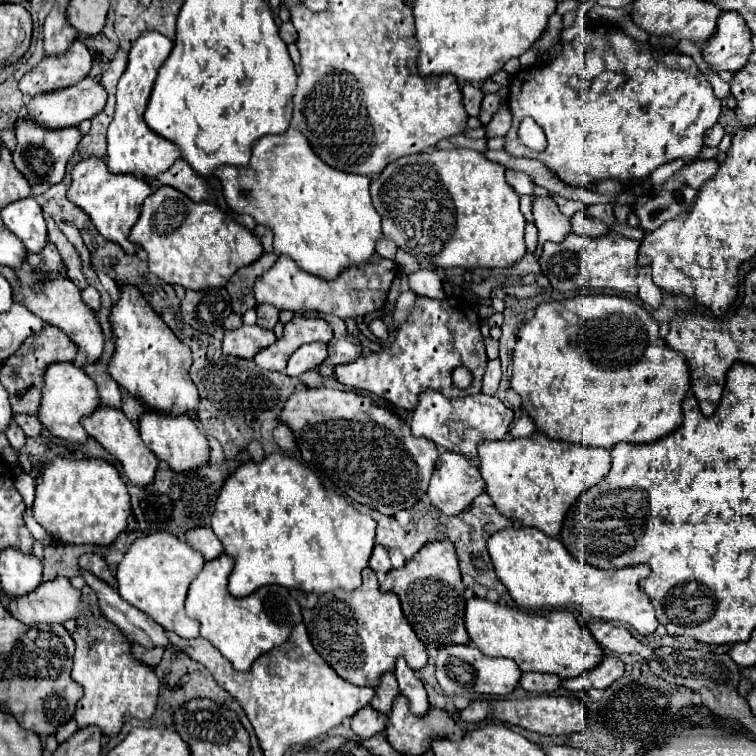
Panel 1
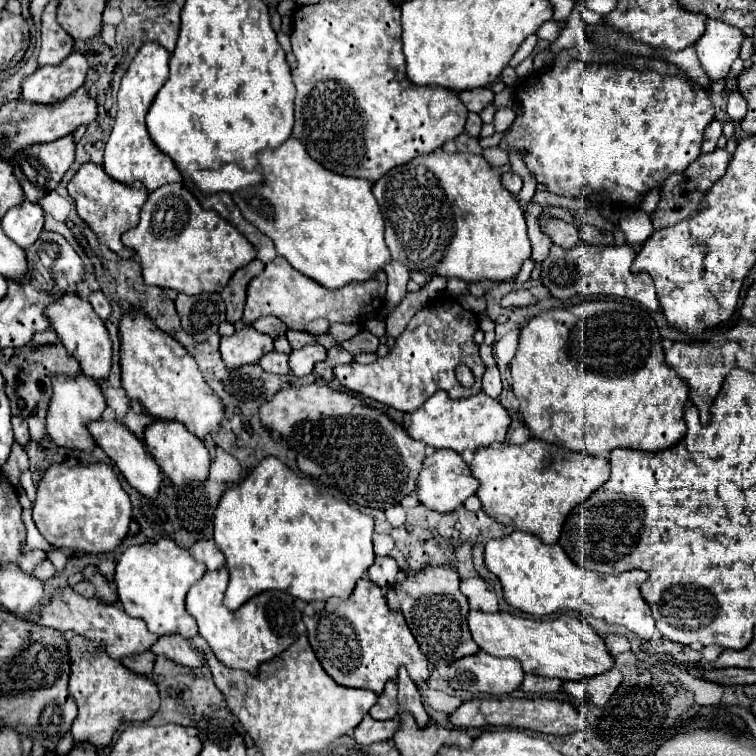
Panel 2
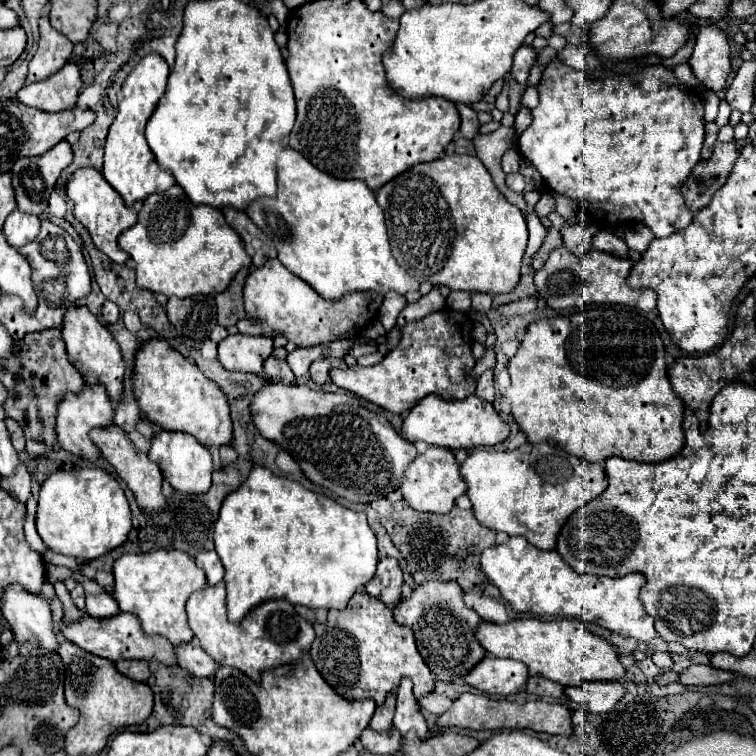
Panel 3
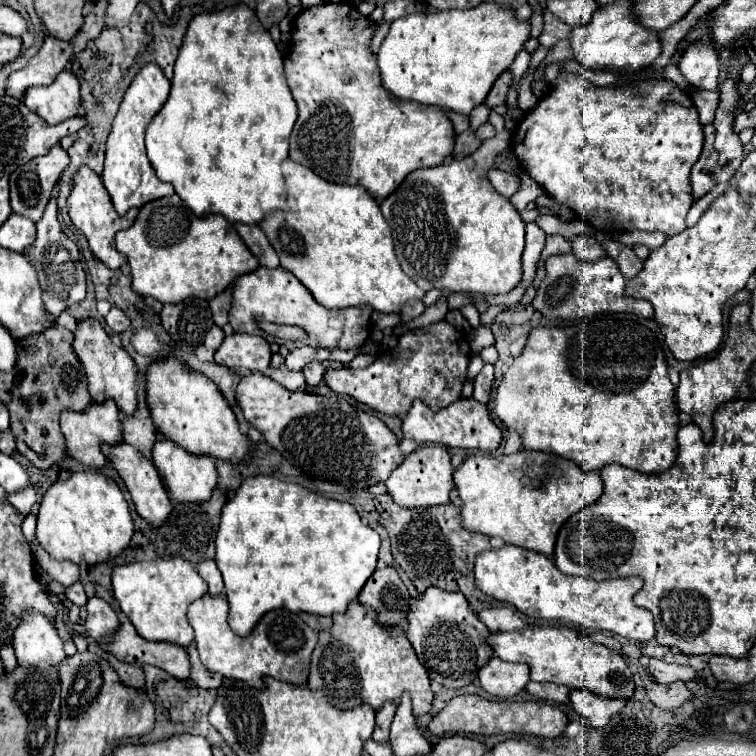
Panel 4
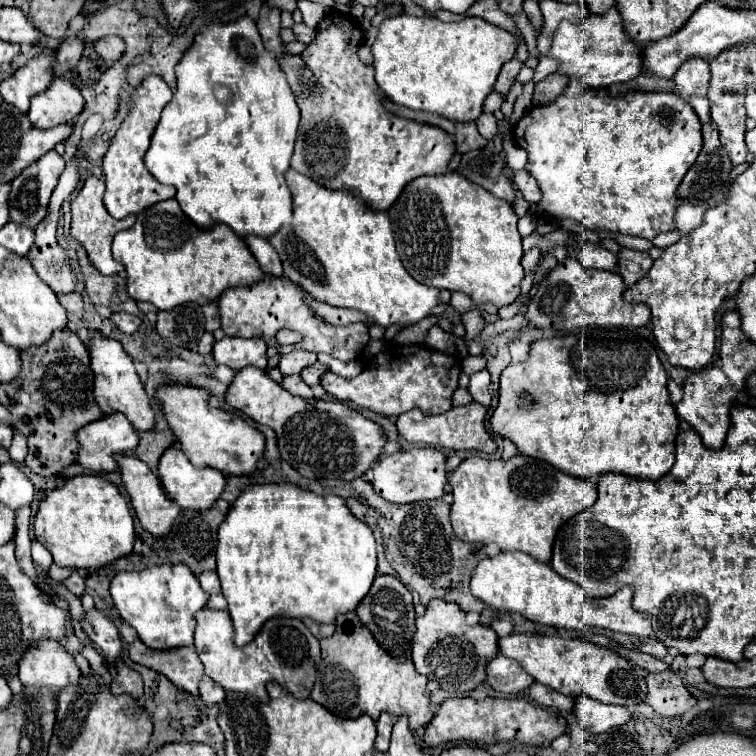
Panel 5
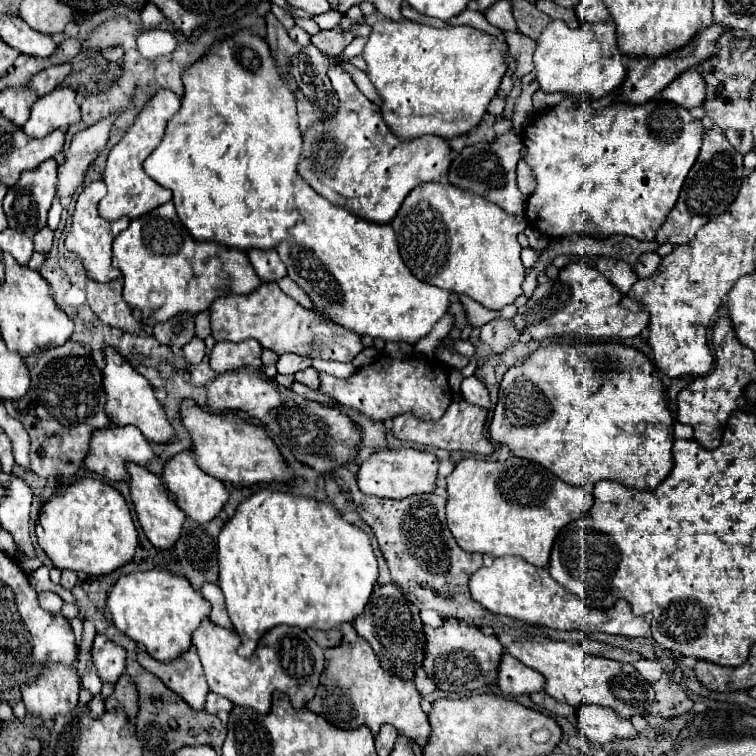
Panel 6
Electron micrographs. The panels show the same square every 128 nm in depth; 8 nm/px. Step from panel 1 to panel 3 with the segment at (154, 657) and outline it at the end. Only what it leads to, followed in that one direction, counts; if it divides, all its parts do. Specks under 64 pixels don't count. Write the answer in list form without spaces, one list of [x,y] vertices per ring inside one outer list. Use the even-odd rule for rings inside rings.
[[[118,660],[118,662],[116,662],[116,668],[118,668],[124,676],[128,676],[128,678],[132,678],[132,680],[136,680],[136,682],[146,682],[148,676],[150,676],[148,662],[146,662],[146,660]]]

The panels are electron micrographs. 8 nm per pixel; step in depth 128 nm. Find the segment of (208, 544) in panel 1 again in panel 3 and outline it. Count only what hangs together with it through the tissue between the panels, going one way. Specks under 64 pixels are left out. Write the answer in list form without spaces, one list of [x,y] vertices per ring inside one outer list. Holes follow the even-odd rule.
[[[214,550],[200,552],[196,556],[196,564],[206,572],[208,584],[222,582],[222,578],[224,578],[224,566],[222,566],[222,562],[220,562],[220,558],[218,558],[218,554]]]

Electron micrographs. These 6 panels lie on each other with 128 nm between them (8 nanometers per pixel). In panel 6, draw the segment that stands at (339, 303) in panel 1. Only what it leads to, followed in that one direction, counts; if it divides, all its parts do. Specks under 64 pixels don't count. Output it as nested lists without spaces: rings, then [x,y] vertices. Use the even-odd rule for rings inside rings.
[[[276,282],[260,284],[250,294],[224,294],[216,298],[210,306],[210,322],[212,322],[212,336],[216,340],[228,342],[242,342],[248,338],[258,340],[264,348],[280,354],[294,352],[308,358],[322,358],[322,360],[336,360],[336,362],[352,362],[354,356],[362,352],[362,340],[354,332],[340,328],[320,314],[302,308],[296,300],[284,294]]]

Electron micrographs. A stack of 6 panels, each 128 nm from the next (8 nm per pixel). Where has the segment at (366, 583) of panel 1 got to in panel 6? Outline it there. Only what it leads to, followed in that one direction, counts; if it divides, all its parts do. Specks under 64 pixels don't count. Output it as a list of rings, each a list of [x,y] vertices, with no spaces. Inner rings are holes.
[[[352,622],[340,626],[342,644],[334,648],[326,648],[326,668],[320,678],[320,686],[316,696],[306,704],[308,710],[324,716],[328,722],[350,726],[350,722],[358,722],[358,726],[368,726],[372,734],[378,734],[382,724],[392,724],[400,734],[410,740],[428,738],[430,724],[428,716],[420,708],[420,692],[416,690],[412,680],[400,680],[392,676],[380,666],[380,660],[372,652],[370,644],[358,636],[352,628]]]

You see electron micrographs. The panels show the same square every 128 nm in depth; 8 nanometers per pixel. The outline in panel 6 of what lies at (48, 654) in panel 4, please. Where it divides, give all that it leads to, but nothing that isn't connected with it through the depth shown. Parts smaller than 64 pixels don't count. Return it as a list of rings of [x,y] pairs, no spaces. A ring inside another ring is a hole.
[[[48,668],[32,684],[24,684],[22,700],[30,714],[52,720],[58,714],[68,714],[78,706],[80,676],[72,668]]]

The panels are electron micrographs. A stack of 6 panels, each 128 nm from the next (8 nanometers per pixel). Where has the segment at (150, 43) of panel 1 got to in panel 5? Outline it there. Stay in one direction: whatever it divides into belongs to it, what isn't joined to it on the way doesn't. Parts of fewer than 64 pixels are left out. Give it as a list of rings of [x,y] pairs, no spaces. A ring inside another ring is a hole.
[[[146,76],[130,96],[130,112],[118,132],[114,134],[110,148],[104,156],[104,204],[112,218],[126,218],[128,214],[138,214],[144,208],[174,198],[176,190],[172,186],[160,184],[144,166],[144,154],[150,146],[150,136],[158,124],[162,108],[172,100],[170,86],[160,80],[160,76]]]

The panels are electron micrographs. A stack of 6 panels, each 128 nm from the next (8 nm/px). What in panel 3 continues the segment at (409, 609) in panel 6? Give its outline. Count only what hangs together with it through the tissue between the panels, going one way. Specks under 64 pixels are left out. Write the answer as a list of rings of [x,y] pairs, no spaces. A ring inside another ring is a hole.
[[[382,558],[378,562],[376,574],[366,584],[366,592],[374,598],[380,598],[388,606],[396,606],[402,598],[402,570],[396,558]]]

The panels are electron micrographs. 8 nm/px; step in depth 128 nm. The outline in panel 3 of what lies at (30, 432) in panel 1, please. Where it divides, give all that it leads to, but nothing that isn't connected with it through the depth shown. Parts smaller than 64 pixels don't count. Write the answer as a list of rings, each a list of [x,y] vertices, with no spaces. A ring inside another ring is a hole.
[[[6,420],[8,424],[8,430],[10,430],[10,436],[12,436],[12,444],[14,448],[20,452],[24,450],[24,432],[20,428],[20,424],[16,424],[16,420]]]

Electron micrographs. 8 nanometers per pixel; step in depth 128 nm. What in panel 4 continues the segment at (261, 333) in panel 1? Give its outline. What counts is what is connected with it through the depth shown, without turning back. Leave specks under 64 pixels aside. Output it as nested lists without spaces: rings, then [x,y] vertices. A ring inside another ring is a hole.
[[[232,334],[226,336],[220,348],[216,350],[216,362],[228,366],[232,370],[242,372],[262,372],[266,374],[270,364],[270,344],[262,336],[248,334]]]

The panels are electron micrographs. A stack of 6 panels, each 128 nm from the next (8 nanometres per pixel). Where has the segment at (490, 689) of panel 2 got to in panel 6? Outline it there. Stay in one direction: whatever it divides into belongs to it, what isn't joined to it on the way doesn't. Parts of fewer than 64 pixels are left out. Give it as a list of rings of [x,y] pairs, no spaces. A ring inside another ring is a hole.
[[[504,652],[498,668],[498,688],[506,696],[532,694],[544,690],[544,676],[534,672],[532,668],[526,668],[520,660]]]

